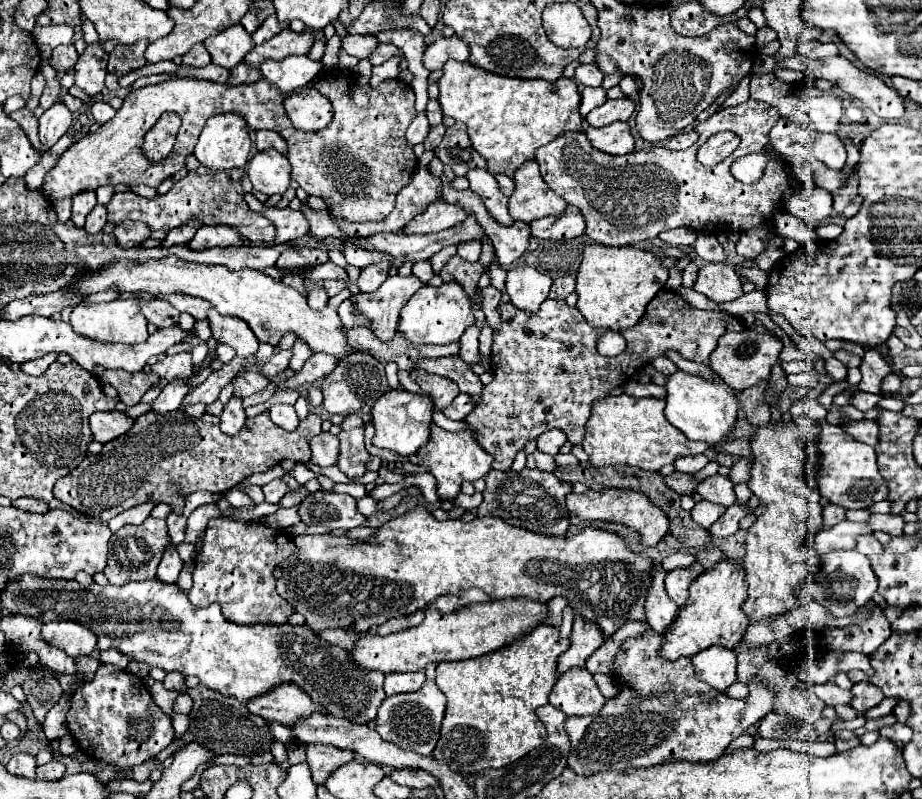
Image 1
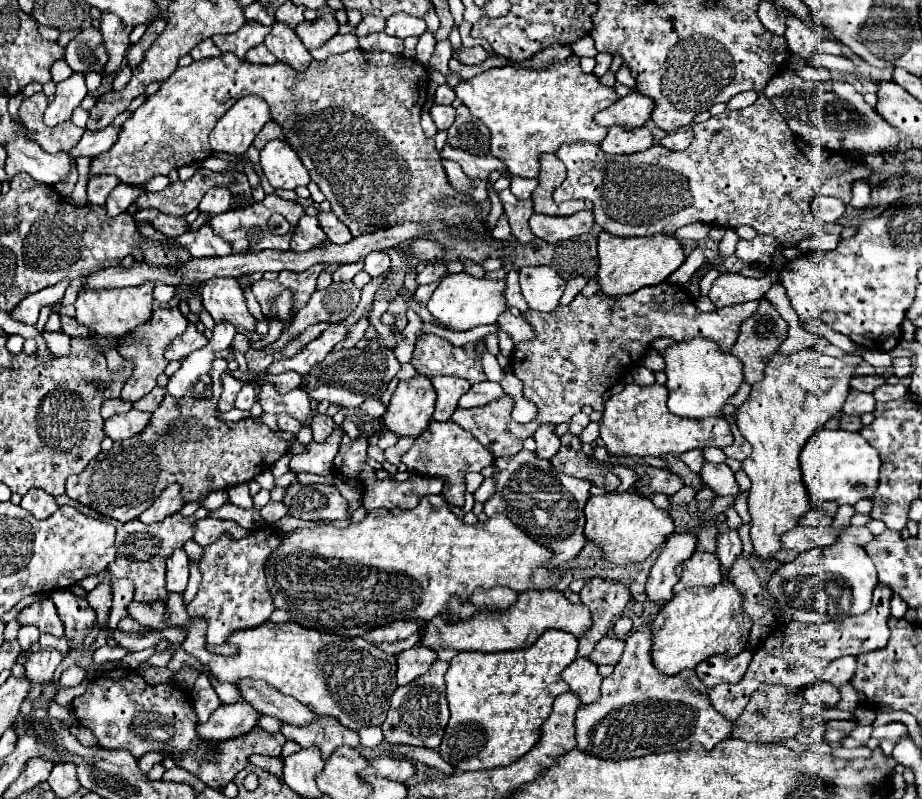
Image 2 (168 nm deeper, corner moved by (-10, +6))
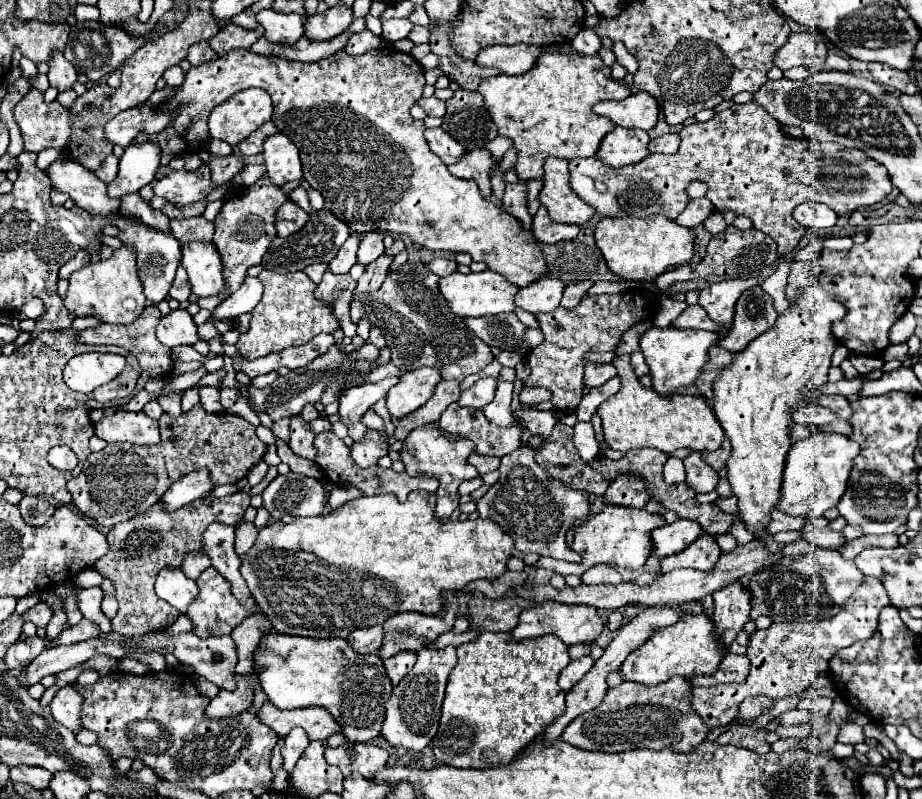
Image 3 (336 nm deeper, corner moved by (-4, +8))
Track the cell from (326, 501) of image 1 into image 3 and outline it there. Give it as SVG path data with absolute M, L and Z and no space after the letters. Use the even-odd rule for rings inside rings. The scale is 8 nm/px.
M288 473L288 475L278 475L264 489L262 499L266 511L274 519L280 519L284 515L314 517L322 513L324 489L320 481L312 477Z

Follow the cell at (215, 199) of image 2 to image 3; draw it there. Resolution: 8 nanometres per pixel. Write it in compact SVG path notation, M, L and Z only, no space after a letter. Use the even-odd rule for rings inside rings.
M210 153L208 167L210 167L210 171L212 171L212 181L214 181L214 185L222 185L222 183L230 181L230 179L244 167L244 163L242 163L236 155L218 157L218 155L212 155L212 153Z

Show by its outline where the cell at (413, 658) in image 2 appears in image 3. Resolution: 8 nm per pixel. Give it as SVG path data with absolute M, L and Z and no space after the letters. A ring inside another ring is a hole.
M402 651L394 657L390 657L388 661L384 661L384 667L386 667L386 675L390 677L392 685L398 685L400 679L412 669L412 665L416 663L416 653L412 651Z

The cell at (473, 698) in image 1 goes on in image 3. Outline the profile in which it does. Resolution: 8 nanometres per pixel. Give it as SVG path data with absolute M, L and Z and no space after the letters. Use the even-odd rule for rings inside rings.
M482 631L476 641L460 645L458 663L446 685L440 727L432 739L436 759L444 765L462 769L486 769L512 761L536 735L542 735L546 727L562 715L566 693L558 687L558 675L568 663L568 647L560 639L552 639L552 635L516 641L510 633Z

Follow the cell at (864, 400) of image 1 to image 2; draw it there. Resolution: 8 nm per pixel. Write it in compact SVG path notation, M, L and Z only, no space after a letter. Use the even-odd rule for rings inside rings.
M850 389L850 395L848 395L842 411L846 415L862 415L862 413L872 411L874 405L876 405L876 399L872 393L862 393L862 391Z

